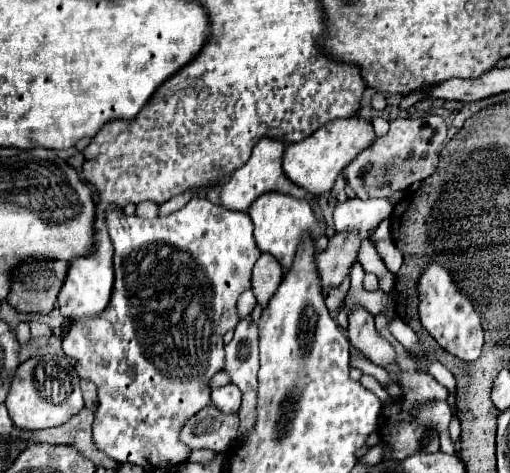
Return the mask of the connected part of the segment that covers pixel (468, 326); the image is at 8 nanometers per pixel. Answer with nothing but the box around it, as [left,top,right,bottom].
[419,265,483,361]

